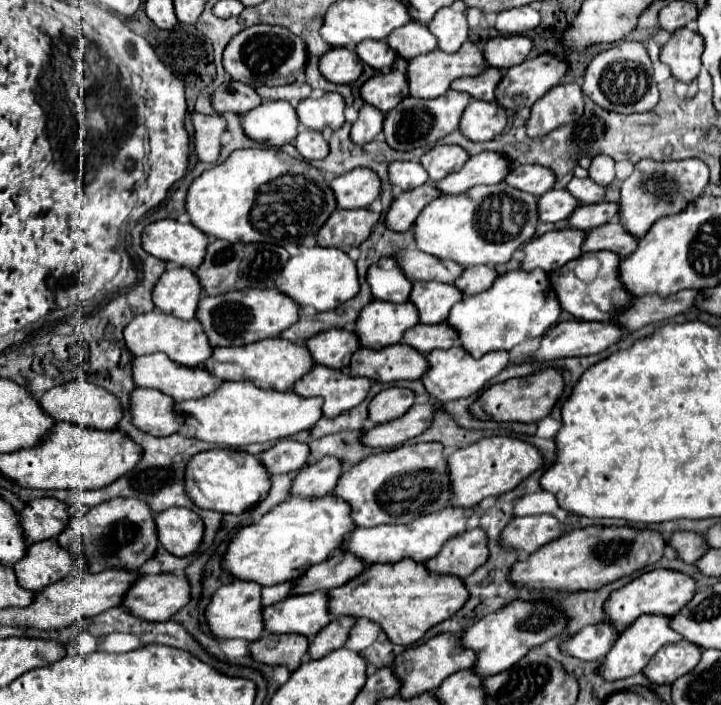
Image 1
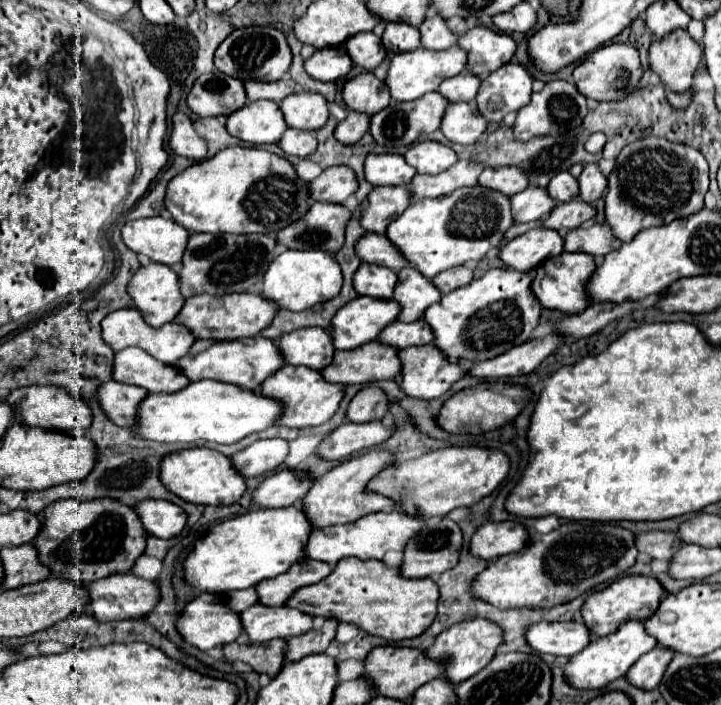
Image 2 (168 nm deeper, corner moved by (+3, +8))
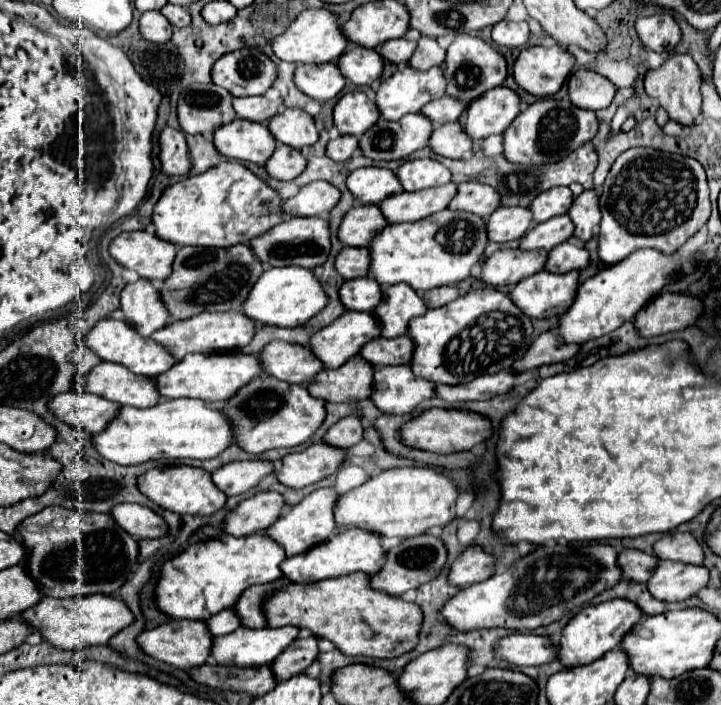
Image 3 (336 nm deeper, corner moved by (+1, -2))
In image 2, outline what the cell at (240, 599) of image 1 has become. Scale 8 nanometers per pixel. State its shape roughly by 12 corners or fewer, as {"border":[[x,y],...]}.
{"border":[[206,592],[176,630],[204,652],[242,638],[240,616]]}

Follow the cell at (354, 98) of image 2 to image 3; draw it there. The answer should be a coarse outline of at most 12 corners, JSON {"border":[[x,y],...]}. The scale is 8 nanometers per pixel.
{"border":[[348,92],[334,106],[340,134],[362,136],[378,118],[364,92]]}

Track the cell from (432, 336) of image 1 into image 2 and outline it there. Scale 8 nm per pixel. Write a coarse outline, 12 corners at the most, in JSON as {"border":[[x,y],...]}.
{"border":[[396,320],[378,334],[378,342],[396,350],[432,344],[424,320]]}

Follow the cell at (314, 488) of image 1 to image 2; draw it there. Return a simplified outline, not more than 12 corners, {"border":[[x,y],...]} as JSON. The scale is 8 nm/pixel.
{"border":[[280,470],[260,482],[254,508],[300,504],[312,478]]}

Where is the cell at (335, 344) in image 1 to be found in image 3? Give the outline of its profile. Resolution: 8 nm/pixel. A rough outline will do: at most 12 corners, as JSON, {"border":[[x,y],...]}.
{"border":[[270,342],[266,374],[306,384],[324,368],[310,346]]}

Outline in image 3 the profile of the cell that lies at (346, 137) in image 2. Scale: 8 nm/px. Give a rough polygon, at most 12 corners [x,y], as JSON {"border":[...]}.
{"border":[[340,136],[328,142],[332,160],[348,160],[358,150],[358,138]]}

